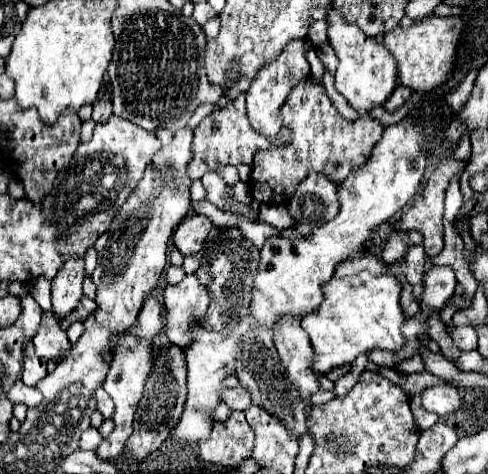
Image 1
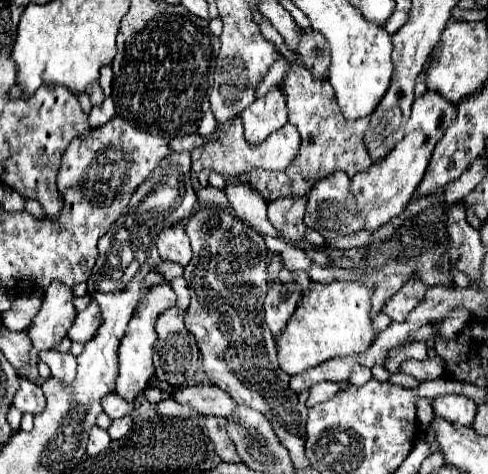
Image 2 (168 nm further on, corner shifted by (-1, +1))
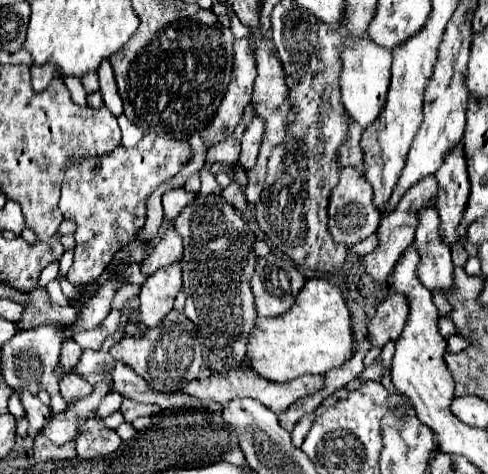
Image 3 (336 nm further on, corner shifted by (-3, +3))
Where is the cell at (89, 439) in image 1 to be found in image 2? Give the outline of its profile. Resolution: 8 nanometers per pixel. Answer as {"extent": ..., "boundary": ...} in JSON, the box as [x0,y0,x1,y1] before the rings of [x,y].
{"extent":[88,426,110,456],"boundary":[[[92,426],[90,436],[88,436],[88,456],[96,456],[96,454],[104,452],[108,448],[108,444],[110,444],[108,432],[98,426]]]}

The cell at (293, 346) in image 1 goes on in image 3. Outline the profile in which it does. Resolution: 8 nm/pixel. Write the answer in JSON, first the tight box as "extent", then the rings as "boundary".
{"extent":[252,254,304,316],"boundary":[[[276,254],[258,258],[252,276],[254,306],[258,316],[284,314],[294,304],[294,298],[302,286],[304,276],[288,258]]]}

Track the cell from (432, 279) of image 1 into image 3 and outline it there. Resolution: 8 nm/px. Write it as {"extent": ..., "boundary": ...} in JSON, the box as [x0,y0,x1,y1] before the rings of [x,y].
{"extent":[368,294,408,348],"boundary":[[[394,294],[390,298],[386,298],[376,314],[372,316],[372,320],[368,322],[368,340],[370,346],[376,348],[384,348],[384,344],[388,340],[398,340],[404,324],[408,318],[408,302],[402,294]]]}

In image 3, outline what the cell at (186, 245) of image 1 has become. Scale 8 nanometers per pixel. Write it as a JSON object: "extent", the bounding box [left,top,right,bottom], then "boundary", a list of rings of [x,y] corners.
{"extent":[140,228,182,276],"boundary":[[[168,228],[164,232],[162,240],[152,250],[152,254],[140,264],[140,270],[142,270],[142,274],[152,276],[156,270],[160,270],[164,266],[170,266],[180,256],[182,256],[182,238],[172,228]]]}

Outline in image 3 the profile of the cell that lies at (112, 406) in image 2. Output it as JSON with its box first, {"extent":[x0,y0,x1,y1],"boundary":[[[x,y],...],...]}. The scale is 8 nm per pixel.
{"extent":[120,400,162,422],"boundary":[[[124,400],[120,412],[124,414],[126,422],[134,422],[138,416],[154,416],[154,414],[160,414],[162,408],[156,406],[156,404],[140,404],[140,402],[134,402],[134,400]]]}

